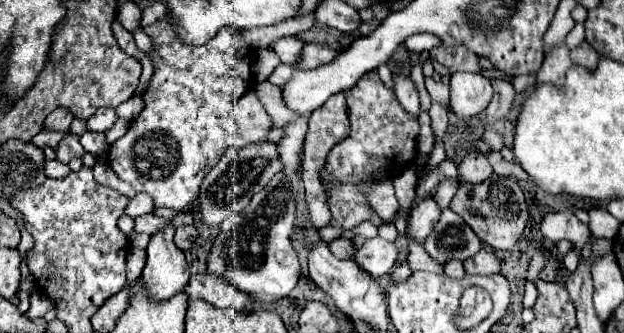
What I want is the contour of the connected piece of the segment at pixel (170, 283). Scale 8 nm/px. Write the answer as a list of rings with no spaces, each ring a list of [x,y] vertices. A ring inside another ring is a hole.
[[[166,229],[152,235],[146,249],[148,259],[142,271],[142,283],[148,295],[148,301],[168,301],[172,295],[182,291],[188,283],[188,263],[184,253],[172,241],[174,229]]]

